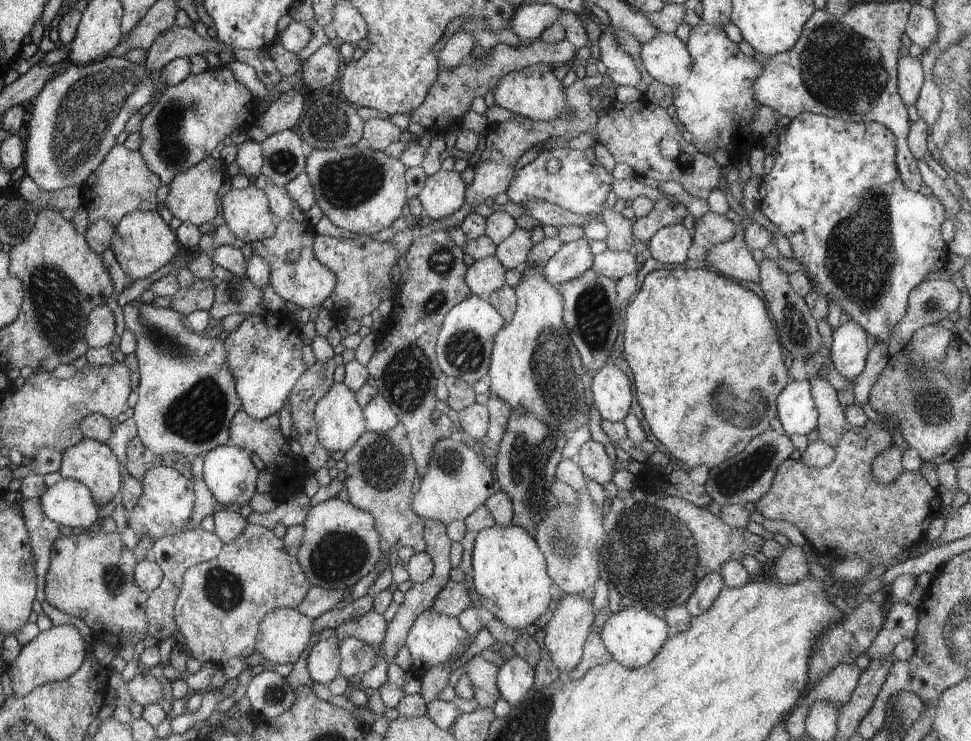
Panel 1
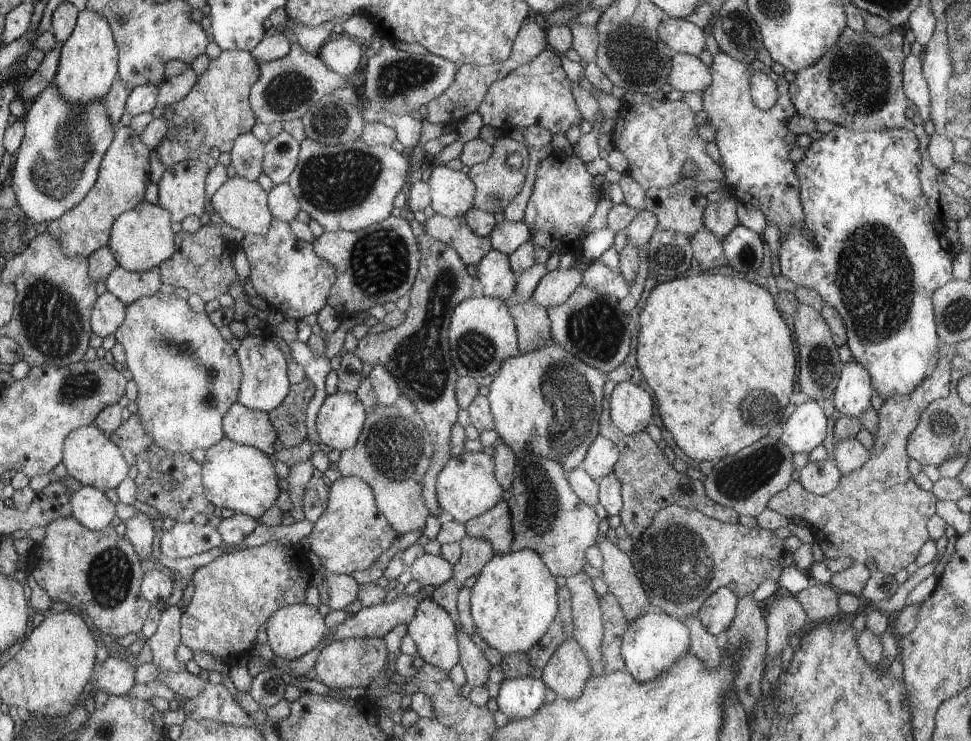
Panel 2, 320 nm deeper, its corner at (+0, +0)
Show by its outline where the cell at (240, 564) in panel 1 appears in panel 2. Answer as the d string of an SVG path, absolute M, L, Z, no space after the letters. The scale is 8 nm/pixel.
M266 542L262 546L222 554L198 568L192 576L194 596L182 609L181 644L194 654L211 654L227 664L238 661L252 648L258 628L266 620L280 608L306 602L312 575L304 546Z

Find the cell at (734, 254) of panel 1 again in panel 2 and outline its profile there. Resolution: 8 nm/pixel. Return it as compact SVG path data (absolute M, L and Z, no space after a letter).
M707 229L694 234L691 242L693 257L698 260L698 264L704 272L711 272L711 270L716 270L721 266L729 265L722 242L721 238L714 236Z

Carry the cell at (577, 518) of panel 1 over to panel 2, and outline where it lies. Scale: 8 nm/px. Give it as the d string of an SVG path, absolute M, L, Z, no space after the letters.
M578 572L566 580L566 590L572 592L572 620L575 624L573 640L582 645L592 660L593 675L605 674L602 666L603 610L592 588L592 577Z

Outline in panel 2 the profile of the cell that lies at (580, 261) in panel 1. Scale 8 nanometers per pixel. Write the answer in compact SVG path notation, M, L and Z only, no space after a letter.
M574 266L568 269L556 268L547 272L547 276L540 280L532 299L544 309L550 306L560 306L583 282L582 271L577 270Z

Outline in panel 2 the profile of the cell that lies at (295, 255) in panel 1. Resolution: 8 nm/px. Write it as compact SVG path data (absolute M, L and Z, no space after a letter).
M272 220L268 234L246 234L241 246L250 262L250 282L271 309L299 321L304 316L318 315L326 306L328 294L339 280L335 266L319 257L312 243L299 240L289 222Z

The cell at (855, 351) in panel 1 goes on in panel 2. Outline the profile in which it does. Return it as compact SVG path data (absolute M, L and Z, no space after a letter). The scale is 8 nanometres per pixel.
M852 360L844 363L832 398L834 398L835 410L838 410L840 415L850 416L856 420L862 418L866 408L871 406L874 386L870 374L860 362Z

